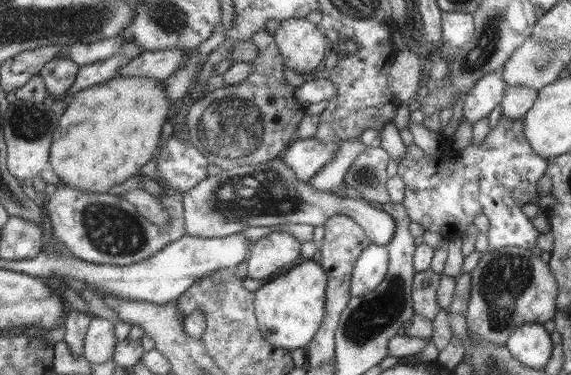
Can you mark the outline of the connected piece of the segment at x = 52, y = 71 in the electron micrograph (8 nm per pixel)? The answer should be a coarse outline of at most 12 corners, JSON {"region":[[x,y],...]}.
{"region":[[54,57],[39,71],[47,93],[62,97],[80,66]]}

